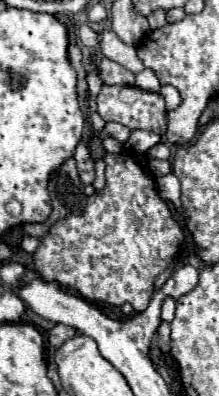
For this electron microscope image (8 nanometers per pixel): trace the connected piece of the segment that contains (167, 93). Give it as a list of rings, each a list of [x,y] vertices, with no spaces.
[[[164,85],[164,87],[162,87],[162,91],[160,91],[160,95],[166,99],[166,107],[168,107],[168,111],[176,109],[176,107],[182,103],[182,99],[180,99],[178,91],[176,91],[172,85]]]

